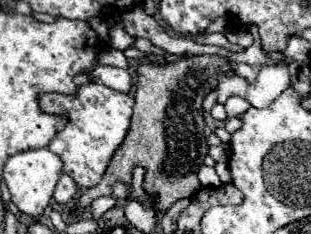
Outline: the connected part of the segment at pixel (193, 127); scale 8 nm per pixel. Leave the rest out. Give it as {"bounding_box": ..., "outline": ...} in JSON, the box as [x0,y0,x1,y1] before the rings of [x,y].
{"bounding_box":[73,56,233,214],"outline":[[[183,56],[177,62],[165,62],[161,66],[149,62],[141,64],[137,70],[135,108],[127,138],[113,154],[101,182],[81,194],[73,214],[83,214],[99,196],[111,196],[115,182],[129,186],[135,166],[145,168],[143,188],[153,198],[149,202],[153,210],[163,214],[179,198],[191,198],[201,188],[197,172],[209,150],[203,134],[201,102],[205,94],[217,86],[217,74],[221,72],[233,74],[231,64],[221,56]]]}

